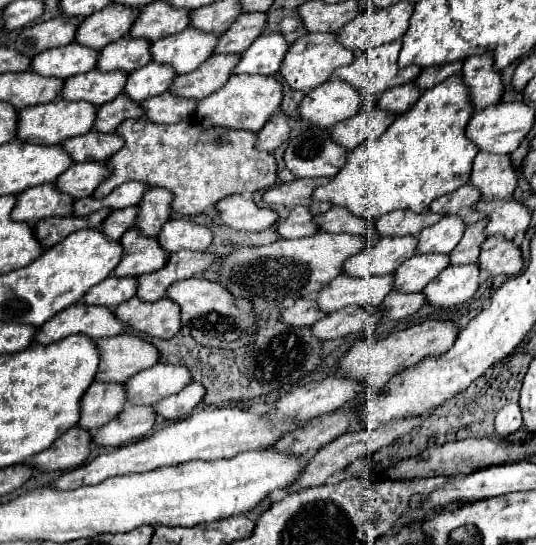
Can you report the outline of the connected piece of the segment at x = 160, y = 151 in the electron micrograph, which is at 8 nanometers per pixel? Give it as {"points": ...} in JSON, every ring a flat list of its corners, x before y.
{"points":[[142,117,128,119,116,133,124,139,124,145,106,161,110,175,92,193,92,197,98,199,126,181,140,181,146,183,146,187,168,189,174,195,172,211,182,217,194,217,228,195,254,193,276,183,276,161,272,153,254,149,256,133,250,131,230,131,222,127,202,131,202,127,190,121,158,125]]}

